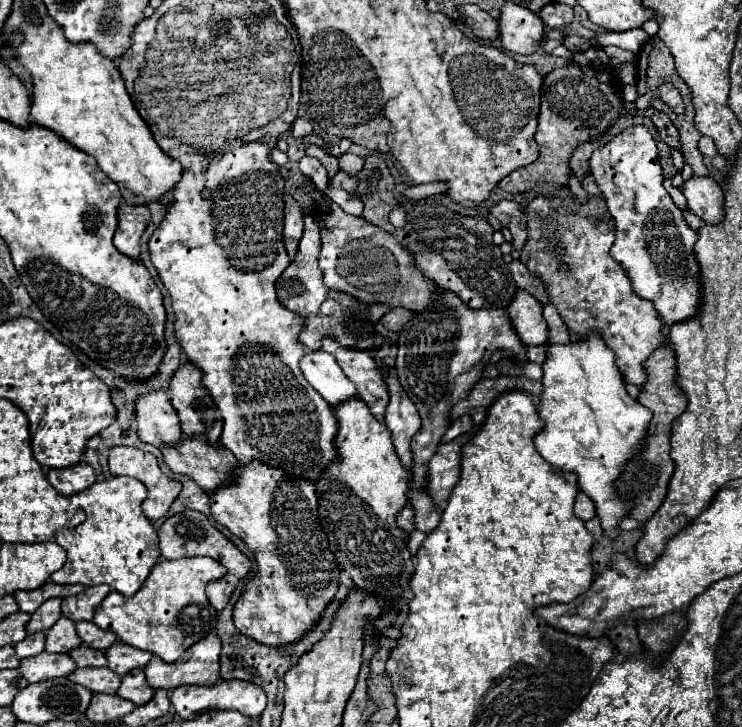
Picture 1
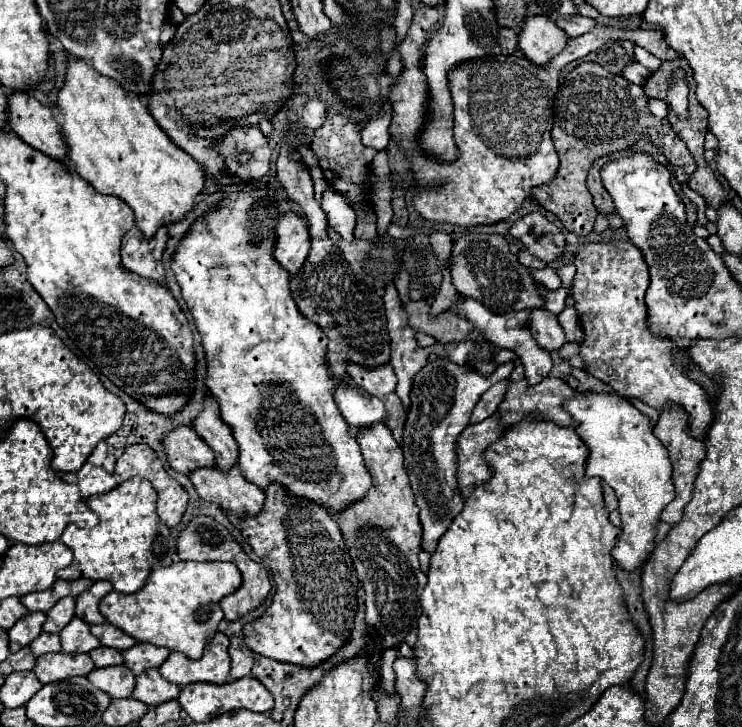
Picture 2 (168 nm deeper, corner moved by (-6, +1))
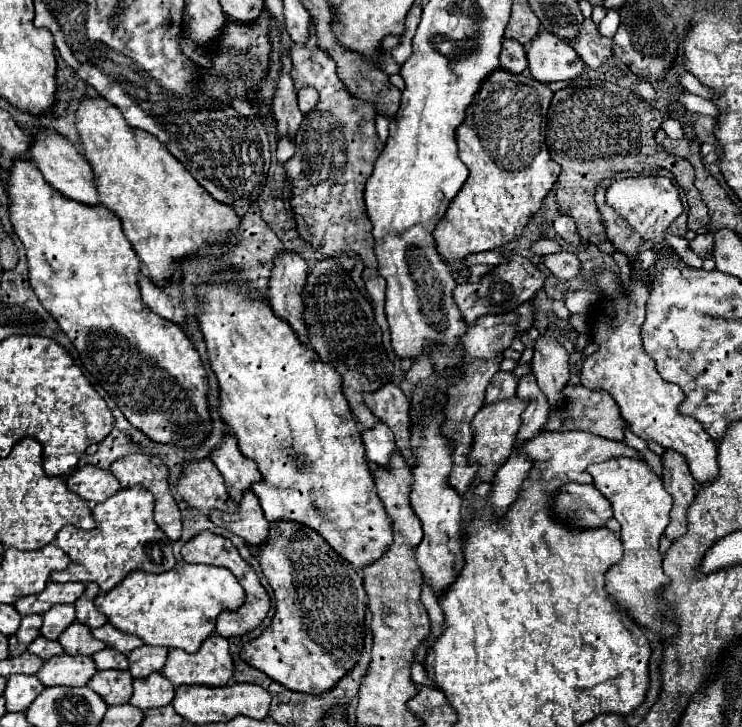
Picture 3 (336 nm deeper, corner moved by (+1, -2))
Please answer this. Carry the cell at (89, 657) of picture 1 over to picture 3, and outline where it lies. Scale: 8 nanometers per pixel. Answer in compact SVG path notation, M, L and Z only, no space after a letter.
M109 647L95 653L93 661L95 661L97 669L127 669L129 667L127 657L115 649L109 649Z

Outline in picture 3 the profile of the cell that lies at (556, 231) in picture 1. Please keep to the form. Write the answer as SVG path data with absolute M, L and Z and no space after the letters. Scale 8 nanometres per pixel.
M651 249L639 251L631 267L631 281L625 287L619 273L607 269L595 269L587 283L599 291L601 303L589 313L589 335L597 343L597 351L587 357L581 371L581 385L589 389L607 391L621 409L621 417L631 425L631 431L645 441L657 441L663 447L677 449L685 455L691 475L699 483L709 483L717 477L717 443L705 433L703 425L679 413L685 393L679 385L663 381L655 369L655 361L643 351L641 325L645 319L645 303L649 299L649 285L643 281L647 269L655 263L657 255Z

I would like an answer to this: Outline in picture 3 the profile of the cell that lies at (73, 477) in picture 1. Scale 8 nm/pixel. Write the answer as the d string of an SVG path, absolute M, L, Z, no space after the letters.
M83 465L67 477L67 489L95 505L117 493L121 485L109 471L97 469L95 465Z

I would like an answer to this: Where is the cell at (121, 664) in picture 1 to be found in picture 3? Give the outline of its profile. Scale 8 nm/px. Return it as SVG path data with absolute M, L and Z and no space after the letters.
M149 645L133 649L127 655L127 659L129 659L129 673L135 679L139 679L139 677L143 679L143 677L151 675L153 671L161 671L163 665L165 665L167 653L169 651L165 647L149 647Z

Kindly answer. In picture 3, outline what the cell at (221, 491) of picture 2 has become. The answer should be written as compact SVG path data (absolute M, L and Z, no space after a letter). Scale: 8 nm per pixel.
M251 491L243 493L241 503L237 505L237 513L221 513L215 509L213 513L209 513L209 519L217 527L243 537L249 545L259 545L269 535L269 521L265 521L259 499Z

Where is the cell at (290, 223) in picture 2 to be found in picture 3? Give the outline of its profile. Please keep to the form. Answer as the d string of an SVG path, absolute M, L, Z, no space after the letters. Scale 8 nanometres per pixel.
M281 251L273 259L273 269L269 277L269 303L283 321L287 321L307 343L305 323L301 319L301 291L307 277L307 263L301 255L293 251Z

